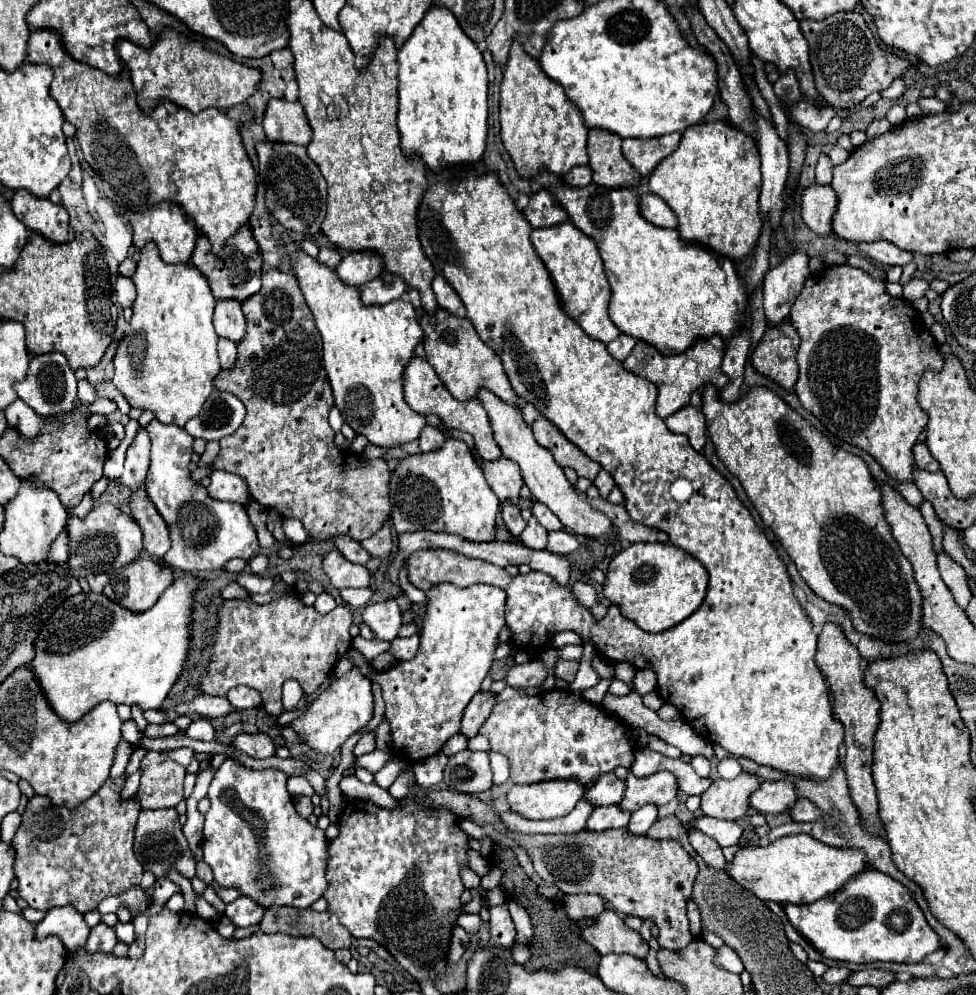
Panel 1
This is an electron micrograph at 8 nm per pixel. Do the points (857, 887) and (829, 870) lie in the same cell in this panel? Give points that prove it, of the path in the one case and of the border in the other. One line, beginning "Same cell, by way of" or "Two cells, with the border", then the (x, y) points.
Two cells, with the border (808, 904), (835, 894), (852, 878), (859, 876), (869, 867)

